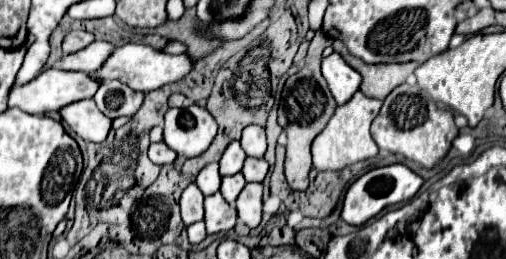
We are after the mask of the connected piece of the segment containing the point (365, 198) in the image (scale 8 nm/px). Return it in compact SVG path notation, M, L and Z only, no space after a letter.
M391 164L391 166L383 166L383 168L373 168L369 172L365 172L363 176L359 176L347 188L345 198L343 198L343 206L341 206L341 218L347 224L363 226L369 218L377 216L385 206L411 200L419 192L421 184L423 184L423 178L417 176L413 170L409 170L405 164Z

